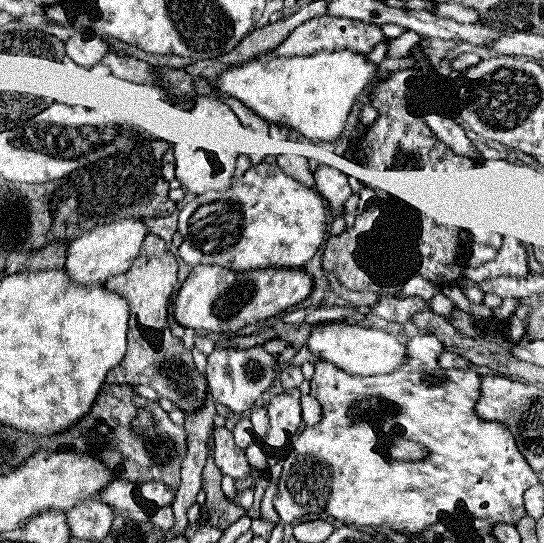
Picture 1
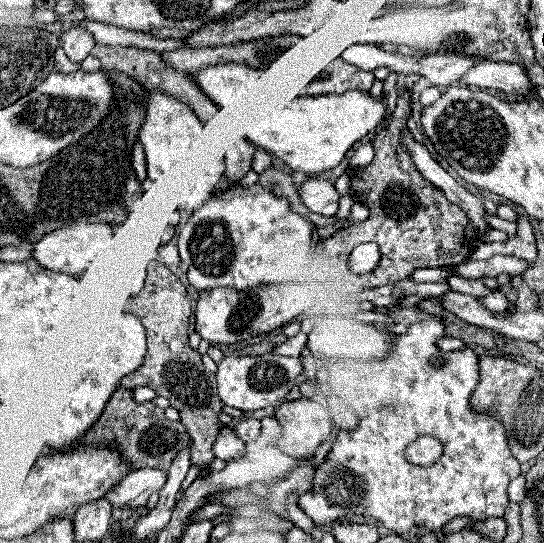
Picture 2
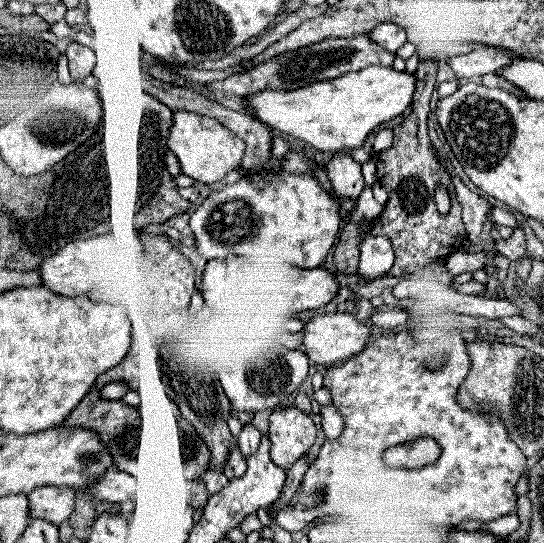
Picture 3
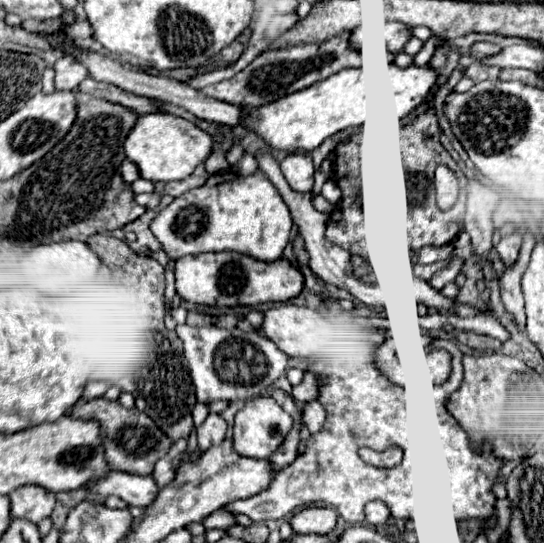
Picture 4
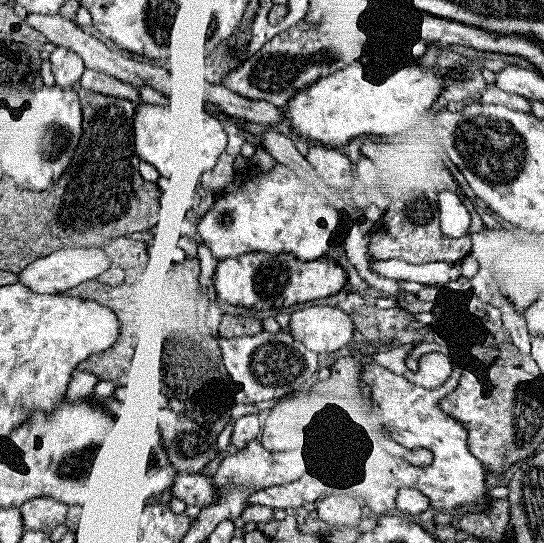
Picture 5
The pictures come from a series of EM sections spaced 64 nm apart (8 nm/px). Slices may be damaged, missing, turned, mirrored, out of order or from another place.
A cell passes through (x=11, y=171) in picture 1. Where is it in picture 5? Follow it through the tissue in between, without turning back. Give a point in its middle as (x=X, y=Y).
(x=39, y=154)

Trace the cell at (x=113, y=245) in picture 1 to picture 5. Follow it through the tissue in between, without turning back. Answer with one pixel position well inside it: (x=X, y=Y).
(x=49, y=276)

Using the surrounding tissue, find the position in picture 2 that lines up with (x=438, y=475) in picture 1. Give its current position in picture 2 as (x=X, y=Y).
(x=445, y=470)

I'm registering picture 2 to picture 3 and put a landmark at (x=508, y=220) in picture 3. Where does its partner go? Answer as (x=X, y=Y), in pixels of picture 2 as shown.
(x=515, y=223)

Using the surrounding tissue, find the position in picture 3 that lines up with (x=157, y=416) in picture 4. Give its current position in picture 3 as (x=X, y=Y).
(x=198, y=423)

